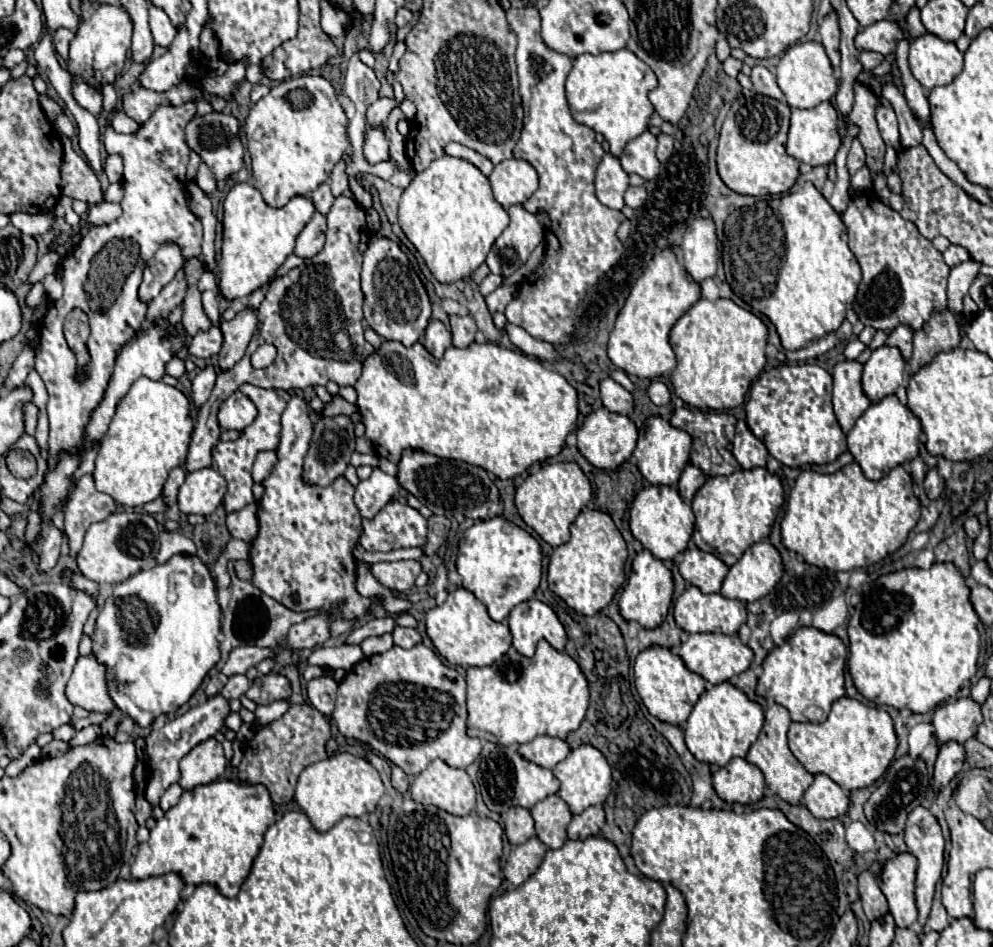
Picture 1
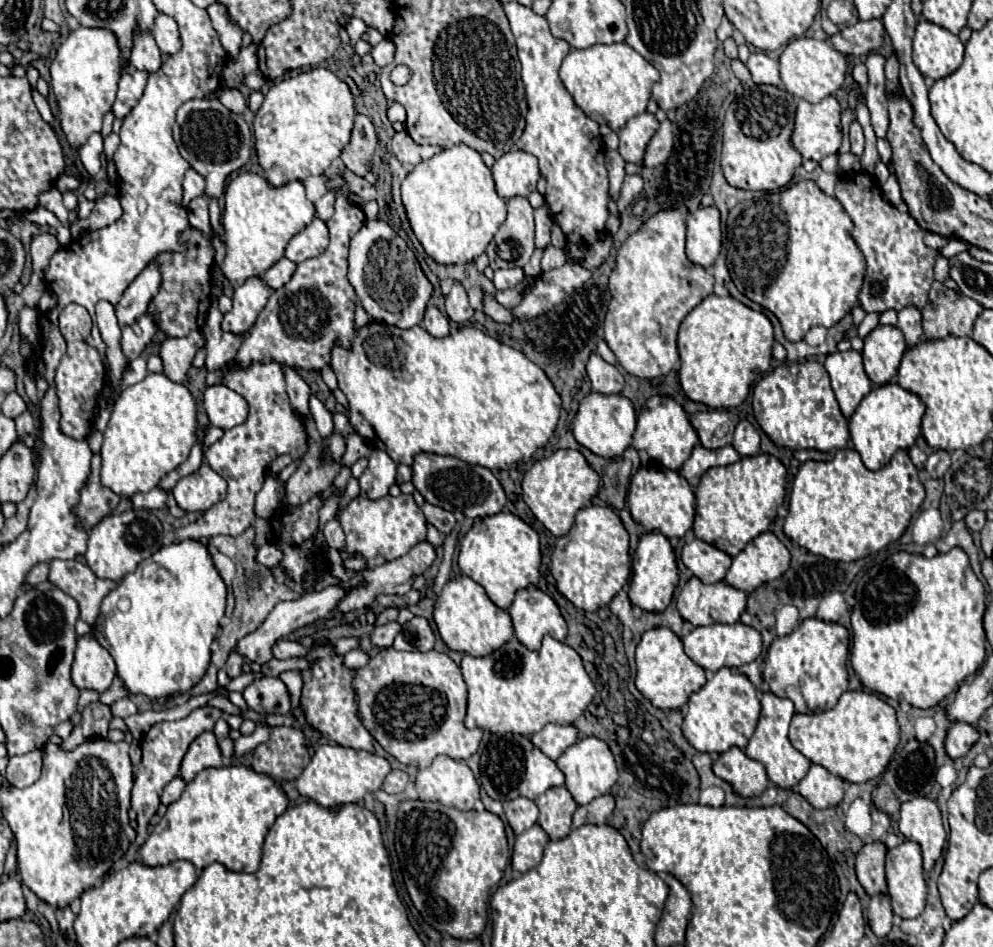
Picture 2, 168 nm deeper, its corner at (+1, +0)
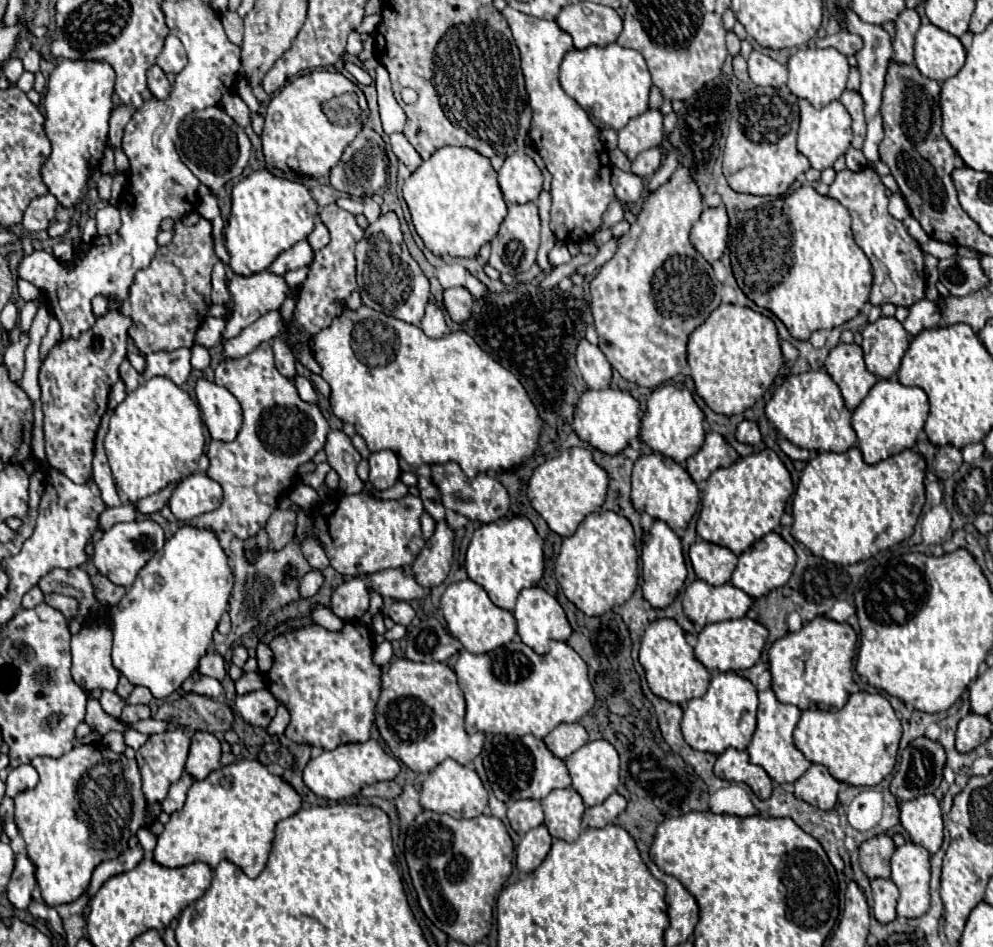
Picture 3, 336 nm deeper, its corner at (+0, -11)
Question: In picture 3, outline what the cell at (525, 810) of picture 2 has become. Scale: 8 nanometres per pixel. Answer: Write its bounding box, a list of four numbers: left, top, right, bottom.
[508,799,544,835]

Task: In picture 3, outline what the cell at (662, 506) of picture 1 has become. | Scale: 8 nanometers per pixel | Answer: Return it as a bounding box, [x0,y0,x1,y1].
[632,453,700,529]

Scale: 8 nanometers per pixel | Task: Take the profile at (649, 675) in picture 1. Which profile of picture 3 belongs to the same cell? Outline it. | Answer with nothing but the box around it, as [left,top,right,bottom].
[638,619,710,707]

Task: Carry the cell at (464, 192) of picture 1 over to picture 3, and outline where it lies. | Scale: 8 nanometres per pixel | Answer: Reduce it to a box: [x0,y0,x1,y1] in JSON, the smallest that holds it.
[404,147,506,257]

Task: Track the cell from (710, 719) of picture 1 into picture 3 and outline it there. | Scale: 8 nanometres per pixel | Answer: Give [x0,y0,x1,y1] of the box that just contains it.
[682,673,758,755]

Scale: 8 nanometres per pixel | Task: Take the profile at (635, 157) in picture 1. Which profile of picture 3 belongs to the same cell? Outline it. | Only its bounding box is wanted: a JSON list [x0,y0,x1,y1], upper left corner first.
[618,109,662,161]

